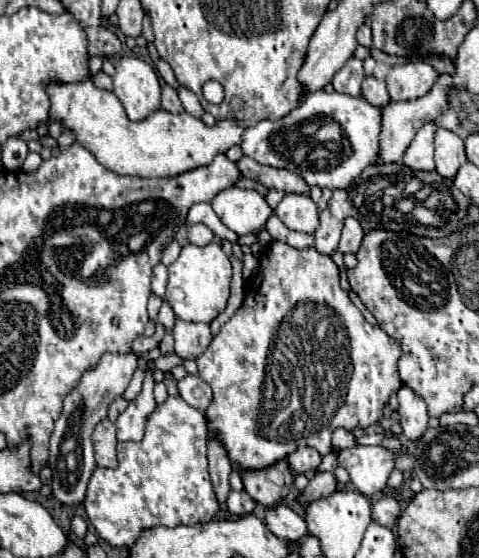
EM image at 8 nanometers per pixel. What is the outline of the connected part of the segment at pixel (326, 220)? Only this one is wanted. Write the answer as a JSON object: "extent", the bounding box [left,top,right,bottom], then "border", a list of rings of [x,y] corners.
{"extent":[314,188,358,254],"border":[[[352,188],[334,190],[332,200],[328,202],[328,208],[320,214],[320,226],[314,234],[316,238],[316,250],[320,254],[332,254],[338,248],[342,224],[346,216],[358,216],[358,208],[352,200]]]}

